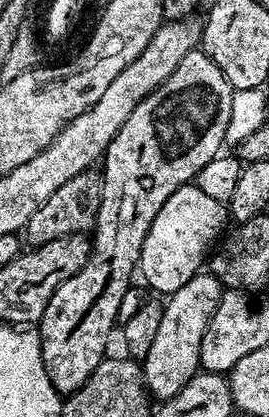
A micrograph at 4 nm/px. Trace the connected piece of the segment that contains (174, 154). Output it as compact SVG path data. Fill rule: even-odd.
M193 50L183 57L183 61L179 62L175 71L158 88L134 105L134 111L127 117L123 129L119 129L119 133L115 133L111 145L105 150L103 156L105 168L100 168L99 171L101 177L101 200L99 201L96 220L91 228L91 254L89 260L85 262L83 269L79 269L79 273L75 273L75 277L67 277L67 281L60 283L55 289L55 293L51 293L51 301L47 301L47 309L43 309L43 317L39 324L43 365L47 369L47 377L51 381L53 388L57 390L58 395L68 397L74 391L80 389L87 381L87 377L91 377L91 373L95 373L95 369L100 365L101 360L106 358L108 351L105 350L109 347L109 334L112 333L113 329L115 330L119 305L122 304L123 295L127 293L134 282L133 273L135 277L138 263L141 262L144 238L147 237L148 230L151 229L152 222L155 221L159 209L163 208L163 203L181 186L192 184L197 178L199 169L203 169L209 161L222 154L223 148L227 143L225 134L227 133L227 121L231 118L231 97L233 92L233 86L227 81L227 77L223 77L223 69L219 69L219 65L215 65L215 61L211 61L211 57L207 57L204 50Z

